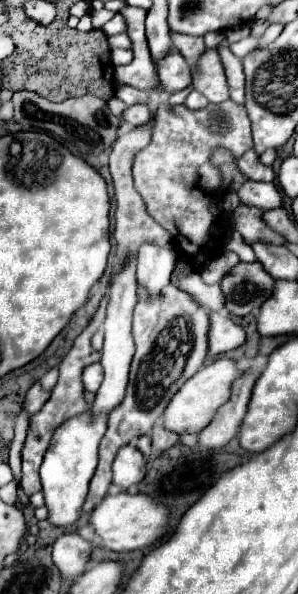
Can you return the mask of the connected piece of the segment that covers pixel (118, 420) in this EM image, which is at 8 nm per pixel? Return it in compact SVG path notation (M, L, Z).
M165 286L161 296L149 300L145 290L137 290L139 302L133 314L133 338L137 352L131 362L131 374L127 384L127 394L123 402L111 412L109 428L99 446L99 466L89 486L87 500L83 504L85 512L91 512L97 502L107 494L111 486L111 464L121 446L127 446L133 438L147 434L157 418L161 418L165 406L173 394L203 366L209 354L209 312L189 298L189 294L177 290L175 286Z

